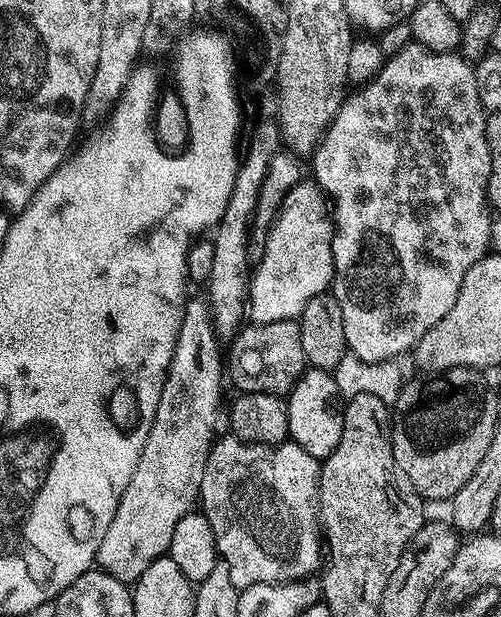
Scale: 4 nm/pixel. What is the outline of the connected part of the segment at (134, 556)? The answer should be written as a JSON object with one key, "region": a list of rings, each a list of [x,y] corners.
{"region":[[[190,298],[186,302],[184,311],[181,312],[181,328],[179,329],[179,337],[175,345],[175,353],[173,360],[169,366],[169,370],[165,373],[165,384],[163,385],[163,393],[159,397],[159,409],[155,409],[155,421],[151,425],[151,433],[147,433],[147,441],[143,445],[143,453],[139,453],[139,465],[135,465],[135,473],[131,473],[131,481],[127,484],[127,489],[123,489],[123,497],[119,501],[119,509],[115,509],[115,517],[111,517],[111,525],[107,528],[107,534],[103,536],[103,541],[99,544],[99,553],[97,554],[96,566],[100,570],[105,571],[111,577],[115,577],[119,582],[132,585],[137,582],[139,577],[143,577],[147,565],[151,565],[151,561],[163,559],[168,556],[169,546],[171,545],[171,537],[175,533],[175,525],[179,525],[179,521],[189,511],[194,510],[198,506],[201,497],[201,482],[203,481],[203,465],[207,465],[207,457],[209,450],[213,448],[215,442],[215,434],[213,430],[217,427],[217,414],[222,414],[223,403],[221,407],[221,379],[223,383],[223,347],[220,347],[217,328],[213,324],[213,313],[210,310],[210,304],[205,299]]]}

